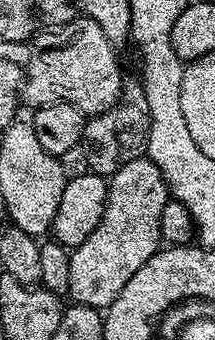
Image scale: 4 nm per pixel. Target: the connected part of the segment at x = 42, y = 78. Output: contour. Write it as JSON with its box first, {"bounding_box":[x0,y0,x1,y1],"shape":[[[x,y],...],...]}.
{"bounding_box":[20,17,123,116],"shape":[[[78,17],[72,30],[69,42],[53,46],[41,55],[38,53],[29,63],[23,74],[20,101],[24,105],[26,102],[29,108],[56,102],[75,104],[87,116],[102,114],[117,103],[123,89],[121,66],[117,63],[118,47],[90,18]]]}

